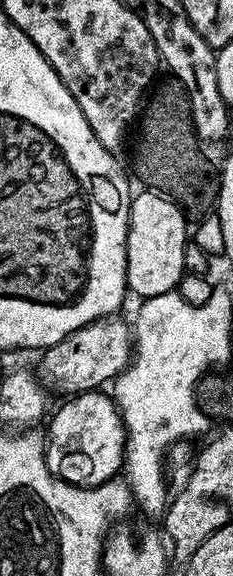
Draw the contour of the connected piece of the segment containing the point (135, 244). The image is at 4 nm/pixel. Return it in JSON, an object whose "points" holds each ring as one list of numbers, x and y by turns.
{"points":[[142,189,139,192,139,195,137,192,130,201,130,224,126,238,126,285,133,294,134,291,138,294,139,300,143,300,175,290,178,282,181,281,186,271,184,253,188,242,188,236,186,236,188,219,182,208,166,196,149,189]]}

